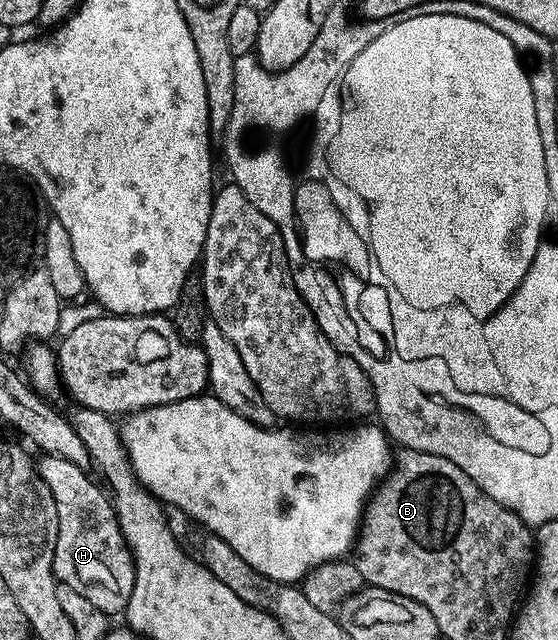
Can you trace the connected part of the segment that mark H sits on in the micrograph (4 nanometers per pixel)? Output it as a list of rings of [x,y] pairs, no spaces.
[[[48,454],[39,457],[36,465],[48,492],[52,492],[52,500],[56,500],[58,535],[54,577],[61,585],[76,588],[80,596],[96,604],[96,608],[107,616],[121,615],[132,596],[134,558],[122,535],[109,493],[97,481],[94,483],[83,467],[63,458]]]

